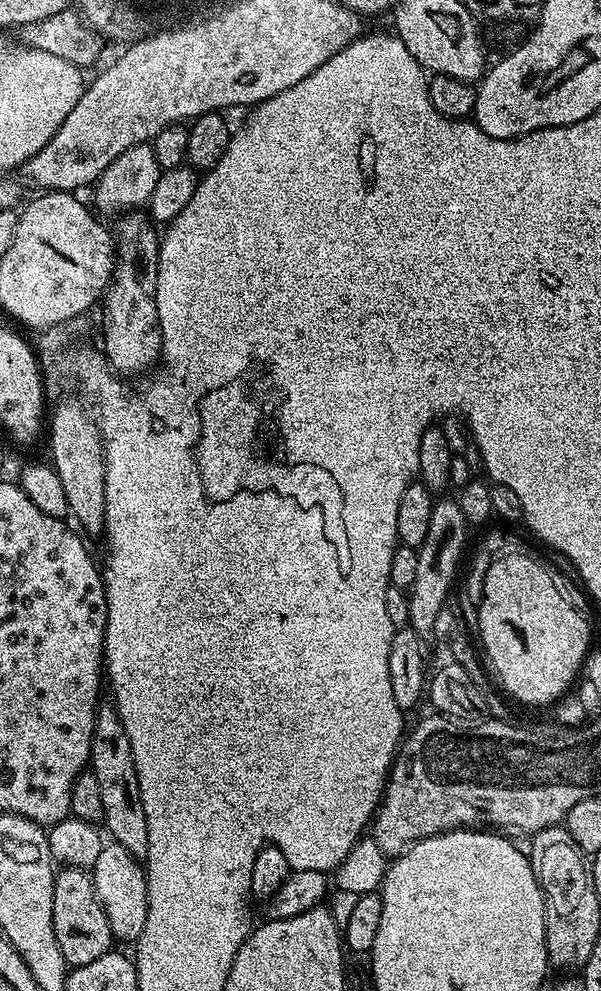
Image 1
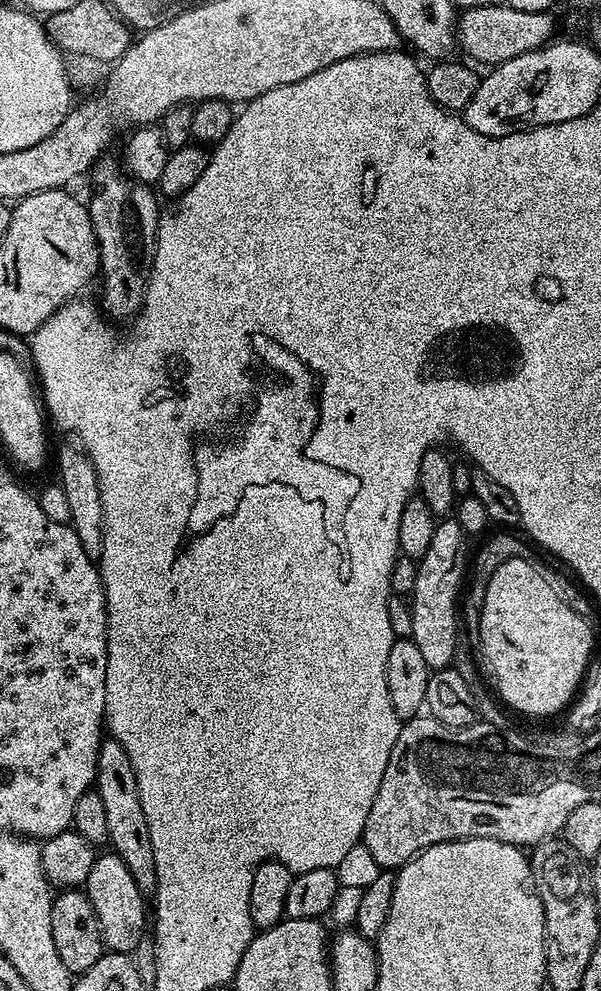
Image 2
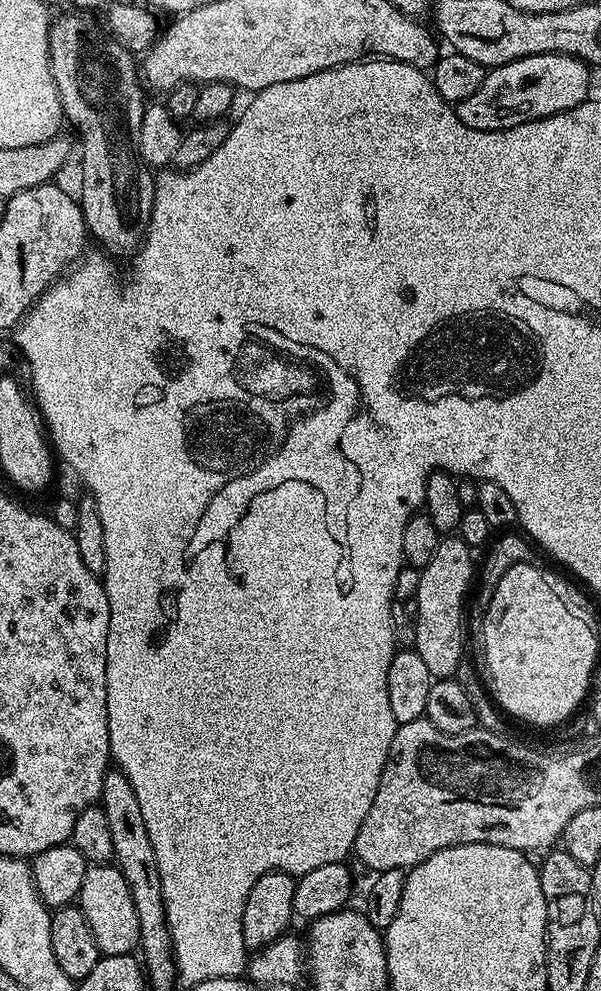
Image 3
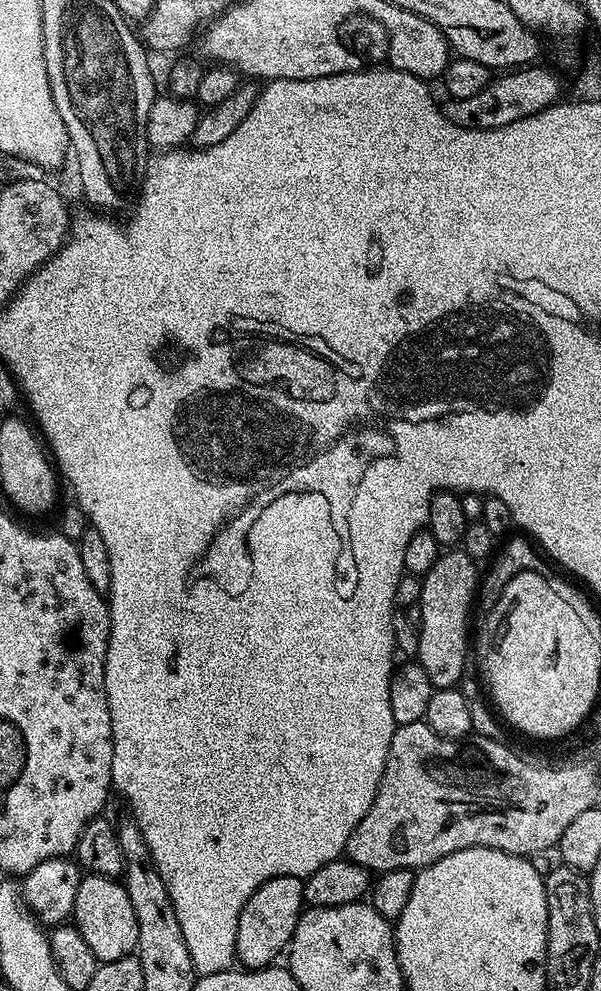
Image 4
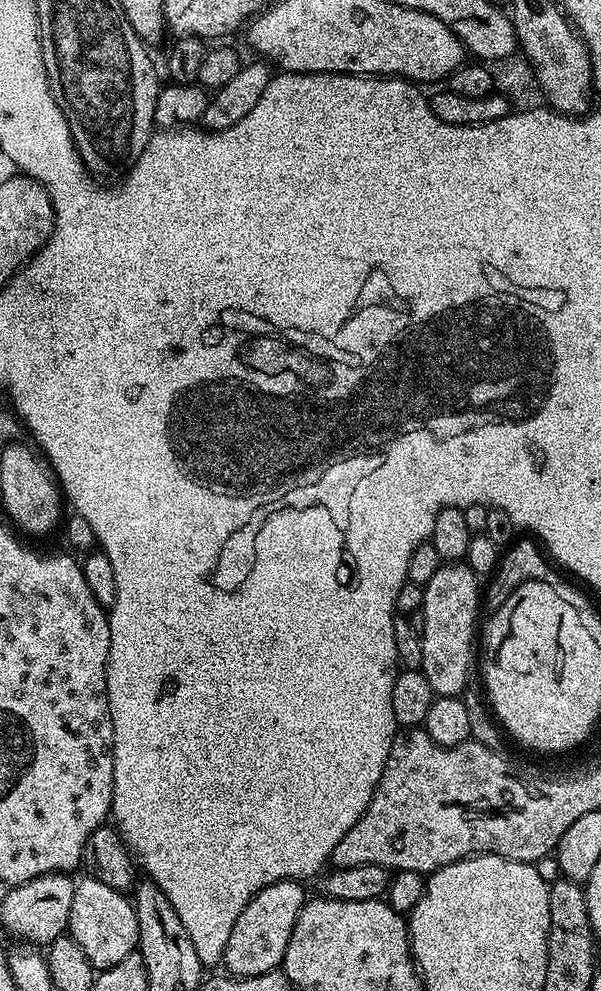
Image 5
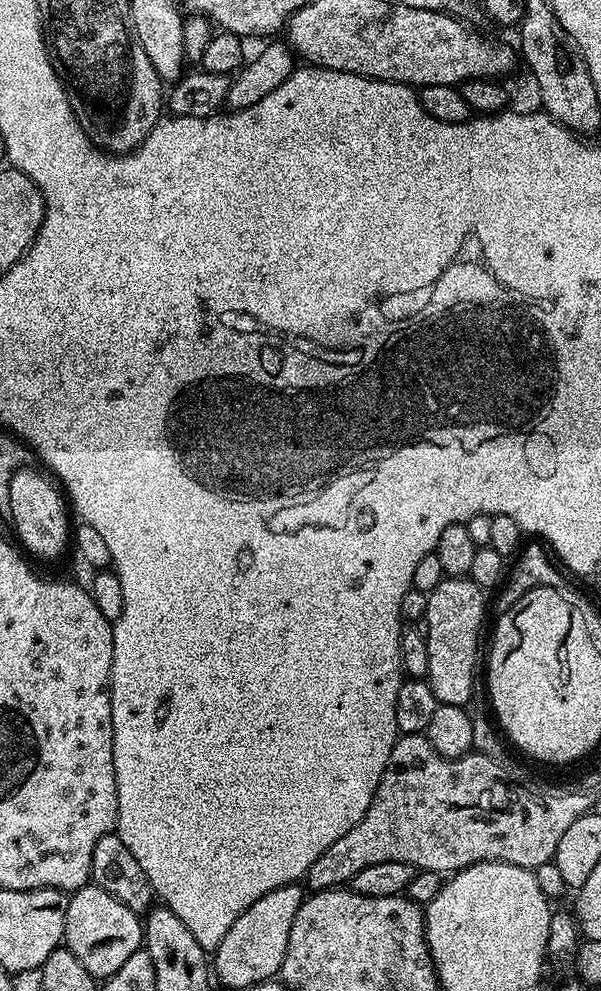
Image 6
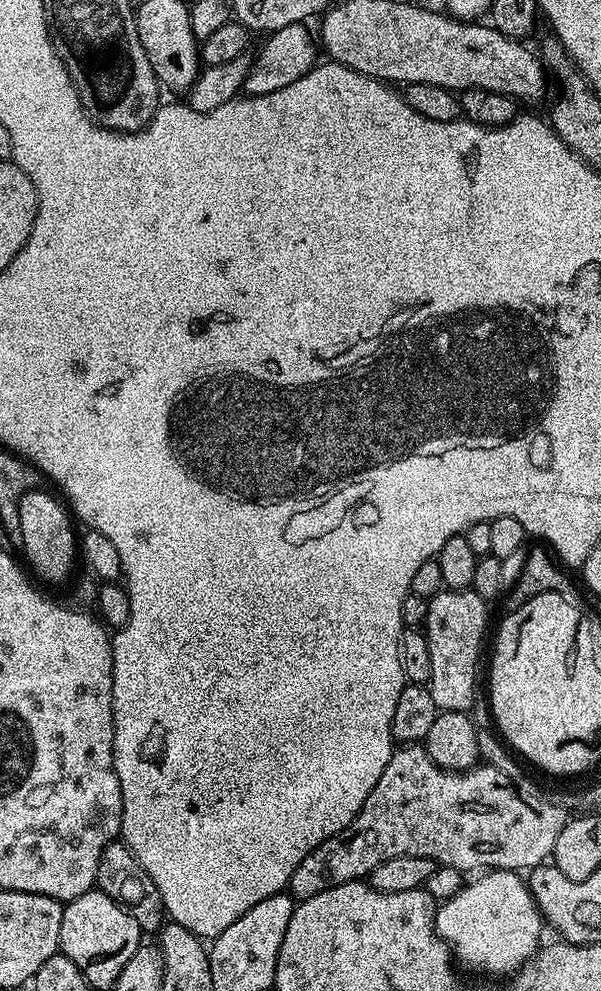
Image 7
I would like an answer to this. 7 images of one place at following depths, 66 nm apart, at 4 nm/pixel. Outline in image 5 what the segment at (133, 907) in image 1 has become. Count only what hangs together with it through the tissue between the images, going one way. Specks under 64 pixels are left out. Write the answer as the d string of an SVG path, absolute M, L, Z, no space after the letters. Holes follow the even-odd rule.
M91 874L85 875L85 880L81 879L74 890L67 935L82 946L93 969L103 970L122 962L126 954L137 951L140 942L138 918L131 899L125 893L106 886L106 882L98 882Z

